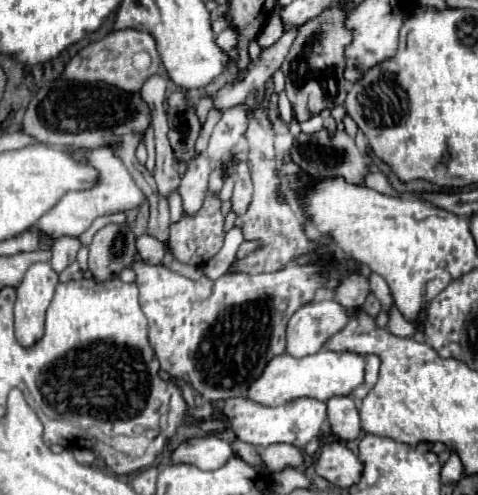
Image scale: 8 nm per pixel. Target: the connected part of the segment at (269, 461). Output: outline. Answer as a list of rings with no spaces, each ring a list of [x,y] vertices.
[[[288,443],[268,445],[268,447],[260,449],[260,459],[264,461],[264,469],[268,469],[270,473],[282,471],[286,467],[300,467],[304,463],[302,451]]]

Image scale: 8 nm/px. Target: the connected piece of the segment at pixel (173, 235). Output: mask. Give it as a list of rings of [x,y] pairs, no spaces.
[[[208,191],[206,199],[202,203],[202,209],[194,217],[190,217],[188,213],[184,213],[180,217],[180,221],[170,223],[168,249],[182,263],[204,265],[210,257],[214,257],[220,251],[222,241],[224,241],[224,215],[220,211],[220,197],[214,195],[214,193],[210,193],[210,191]]]

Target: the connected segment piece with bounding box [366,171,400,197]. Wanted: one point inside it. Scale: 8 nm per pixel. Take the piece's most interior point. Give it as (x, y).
(377, 181)

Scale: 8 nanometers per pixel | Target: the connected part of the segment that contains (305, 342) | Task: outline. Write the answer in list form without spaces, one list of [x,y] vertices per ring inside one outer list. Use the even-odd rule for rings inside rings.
[[[334,299],[302,305],[288,321],[286,351],[294,357],[318,353],[324,341],[348,323],[350,315],[352,313]]]

